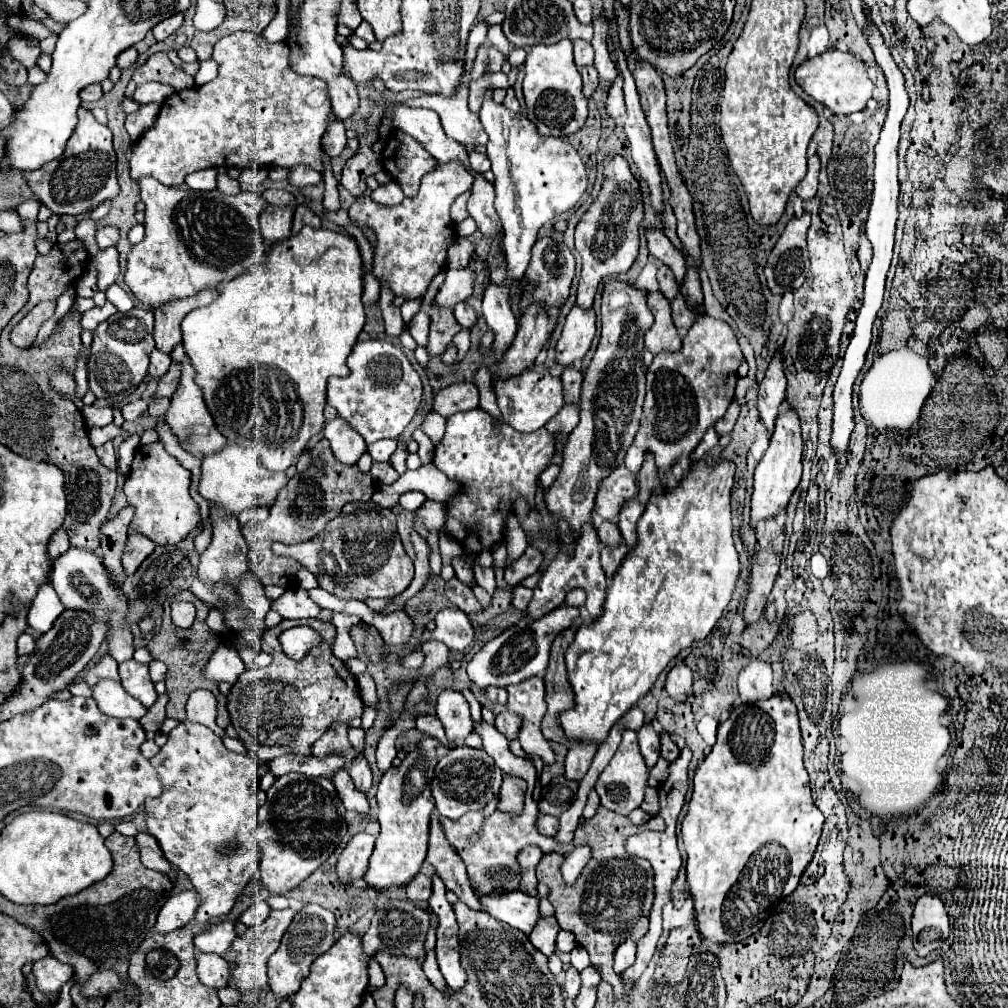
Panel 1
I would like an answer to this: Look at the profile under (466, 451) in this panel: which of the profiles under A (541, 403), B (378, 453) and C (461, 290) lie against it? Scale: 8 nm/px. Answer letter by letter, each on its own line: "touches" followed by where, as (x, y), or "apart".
A: touches (520, 431)
B: apart
C: apart

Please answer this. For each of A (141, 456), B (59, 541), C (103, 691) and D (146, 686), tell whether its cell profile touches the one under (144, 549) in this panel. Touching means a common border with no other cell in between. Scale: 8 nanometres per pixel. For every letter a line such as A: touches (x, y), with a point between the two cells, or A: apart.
A: touches (143, 535)
B: apart
C: apart
D: apart

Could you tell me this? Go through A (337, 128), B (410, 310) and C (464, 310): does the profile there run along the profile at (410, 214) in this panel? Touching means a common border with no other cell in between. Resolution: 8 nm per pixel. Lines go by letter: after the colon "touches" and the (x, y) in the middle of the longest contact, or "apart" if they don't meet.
A: apart
B: touches (413, 299)
C: apart

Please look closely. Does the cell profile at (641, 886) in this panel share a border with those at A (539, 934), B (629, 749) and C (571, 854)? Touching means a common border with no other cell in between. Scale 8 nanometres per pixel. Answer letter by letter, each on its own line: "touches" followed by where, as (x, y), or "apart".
A: touches (558, 923)
B: touches (612, 810)
C: touches (581, 871)

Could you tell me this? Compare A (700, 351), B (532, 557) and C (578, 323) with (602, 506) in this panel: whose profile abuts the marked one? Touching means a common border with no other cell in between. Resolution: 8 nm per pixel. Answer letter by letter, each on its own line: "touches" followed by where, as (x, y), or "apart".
A: touches (629, 470)
B: apart
C: apart

